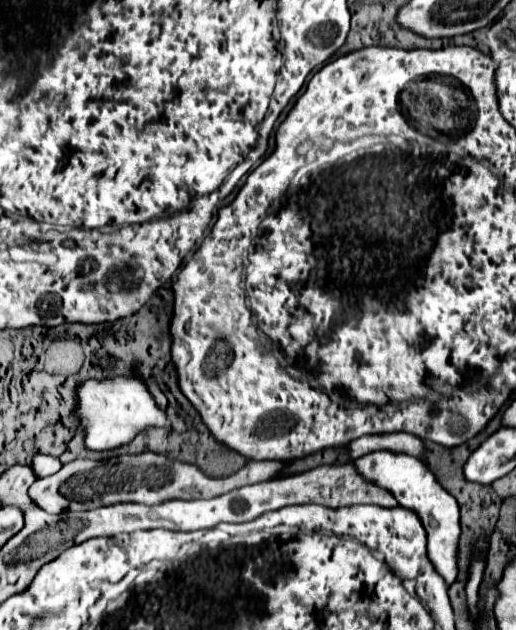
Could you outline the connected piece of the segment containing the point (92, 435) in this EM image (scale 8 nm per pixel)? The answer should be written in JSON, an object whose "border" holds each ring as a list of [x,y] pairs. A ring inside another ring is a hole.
{"border":[[[135,374],[117,376],[113,380],[87,380],[79,388],[79,406],[75,416],[79,416],[81,426],[87,430],[85,444],[89,450],[111,450],[127,444],[139,432],[145,432],[149,426],[163,426],[167,416],[157,408],[153,396]]]}

